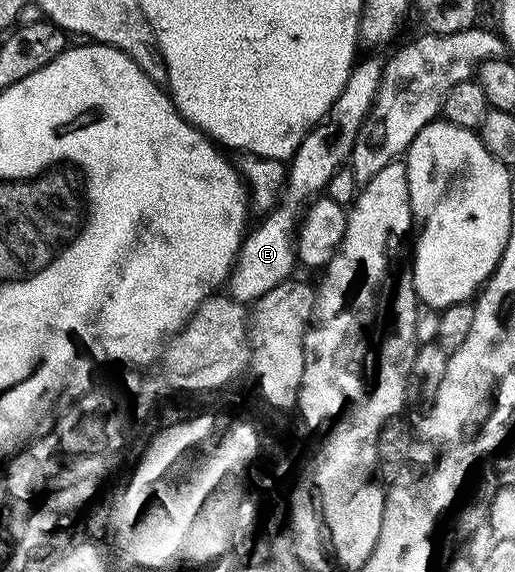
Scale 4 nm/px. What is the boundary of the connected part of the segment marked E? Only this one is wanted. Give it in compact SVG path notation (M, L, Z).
M372 57L362 65L353 66L343 91L324 121L303 137L298 151L289 160L287 178L275 207L265 214L261 220L263 222L253 232L251 230L241 240L240 250L236 252L236 259L226 278L226 293L229 297L248 303L270 291L270 287L278 282L293 276L292 264L295 266L298 261L294 232L307 203L325 190L332 176L349 160L356 135L377 96L384 64L382 59Z

